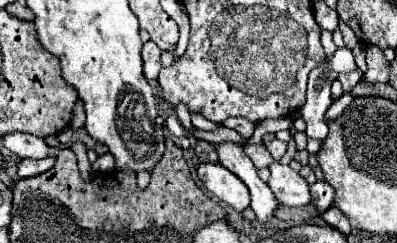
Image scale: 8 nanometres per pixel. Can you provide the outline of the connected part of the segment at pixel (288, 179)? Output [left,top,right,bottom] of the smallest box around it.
[271,161,311,207]

